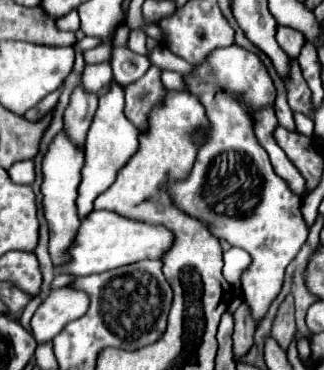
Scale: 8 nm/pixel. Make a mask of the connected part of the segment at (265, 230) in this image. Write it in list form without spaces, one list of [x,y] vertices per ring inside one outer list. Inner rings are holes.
[[[237,45],[215,49],[209,55],[209,61],[205,65],[196,66],[193,74],[184,79],[188,91],[198,96],[205,107],[209,129],[207,129],[207,137],[199,145],[195,163],[187,179],[171,183],[169,197],[179,211],[205,223],[213,237],[217,237],[219,241],[227,241],[231,247],[241,247],[251,255],[251,265],[241,273],[241,293],[243,293],[245,305],[251,311],[253,321],[259,323],[265,317],[271,301],[281,291],[285,267],[293,261],[295,253],[301,249],[307,237],[307,223],[301,215],[301,197],[295,195],[289,189],[289,185],[281,181],[281,177],[273,171],[269,163],[269,155],[257,143],[257,137],[253,137],[253,119],[249,117],[249,113],[265,105],[273,105],[275,87],[261,59],[255,53],[249,53],[247,49]],[[234,94],[239,95],[238,100],[234,99]]]

